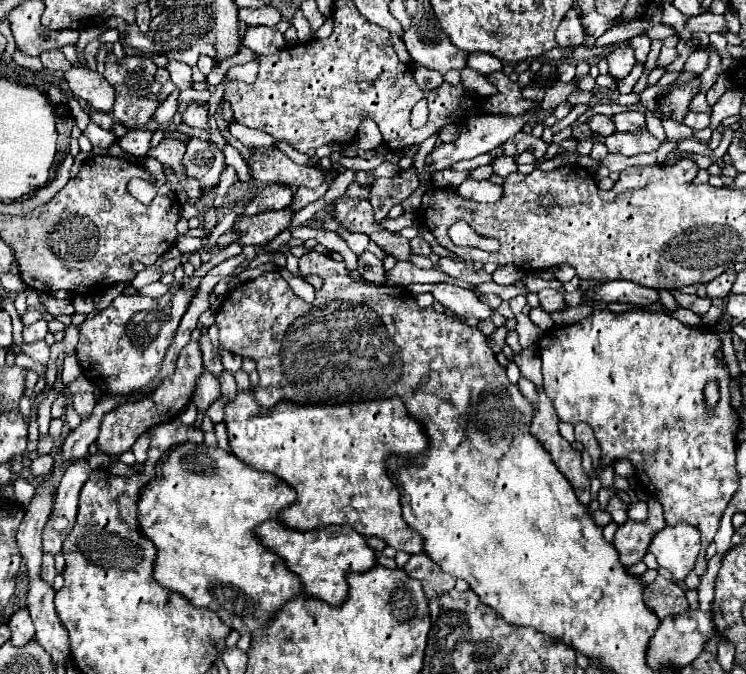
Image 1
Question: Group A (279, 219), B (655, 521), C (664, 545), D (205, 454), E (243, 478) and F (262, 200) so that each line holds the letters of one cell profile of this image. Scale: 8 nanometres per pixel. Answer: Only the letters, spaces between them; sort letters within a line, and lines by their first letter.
A
B
C
D E
F

